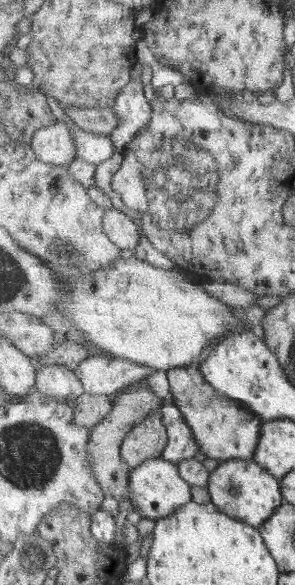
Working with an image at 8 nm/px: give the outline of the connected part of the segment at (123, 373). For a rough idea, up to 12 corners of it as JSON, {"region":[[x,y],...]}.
{"region":[[105,352],[76,370],[86,394],[118,396],[157,369]]}

